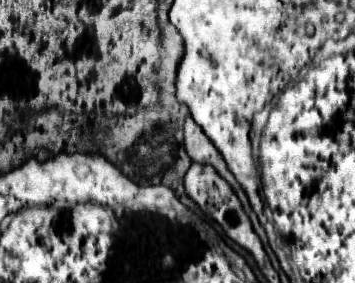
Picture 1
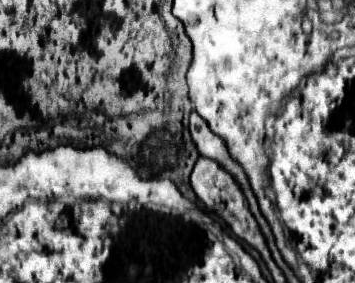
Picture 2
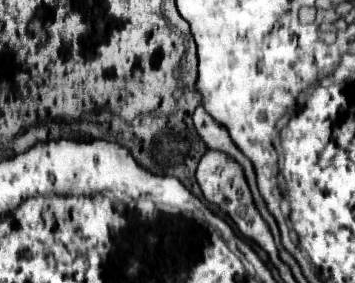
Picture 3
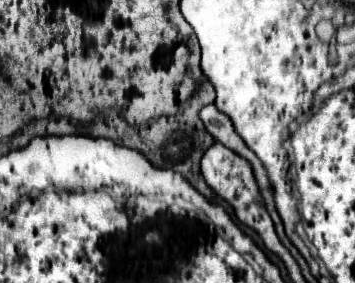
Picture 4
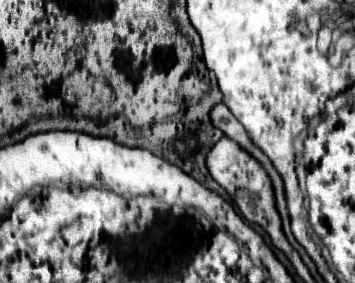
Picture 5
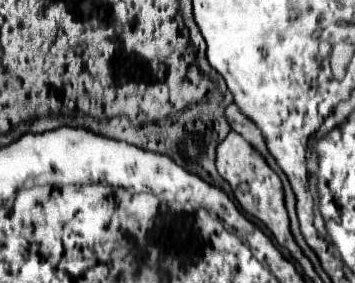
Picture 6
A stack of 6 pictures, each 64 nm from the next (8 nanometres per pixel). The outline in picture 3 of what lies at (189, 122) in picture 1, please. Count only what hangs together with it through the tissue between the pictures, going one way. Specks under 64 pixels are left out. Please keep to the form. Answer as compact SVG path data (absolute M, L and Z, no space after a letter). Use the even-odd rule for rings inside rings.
M198 106L196 112L194 112L194 124L196 124L196 130L200 132L202 140L208 144L208 148L216 148L216 150L224 150L228 152L232 158L236 158L236 162L240 162L244 166L244 172L246 174L254 174L254 166L252 162L240 152L240 148L232 142L228 130L220 124L216 124L216 120L212 120L212 116L202 108Z

